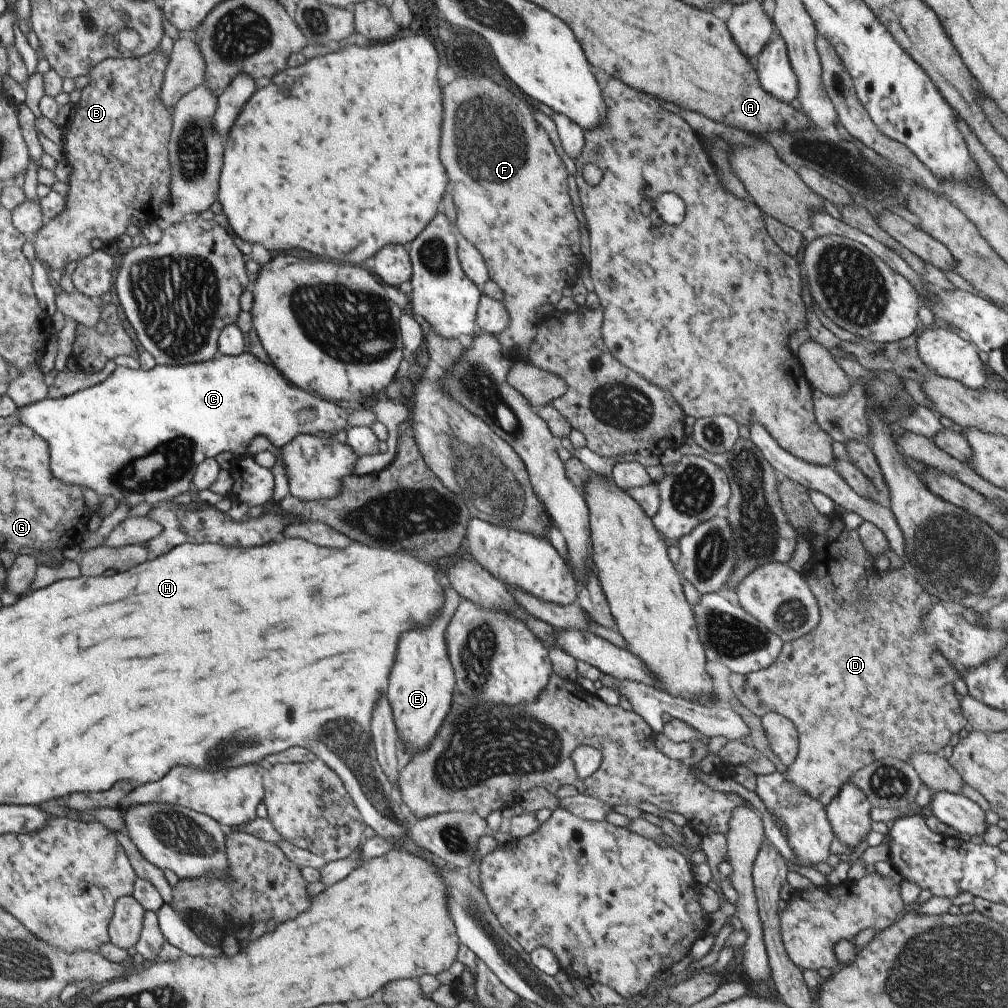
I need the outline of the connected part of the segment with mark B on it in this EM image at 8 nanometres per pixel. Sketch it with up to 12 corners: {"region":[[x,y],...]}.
{"region":[[168,56],[107,57],[64,127],[50,270],[169,205]]}

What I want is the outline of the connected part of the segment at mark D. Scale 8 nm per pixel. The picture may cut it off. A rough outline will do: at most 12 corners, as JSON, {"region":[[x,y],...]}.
{"region":[[777,476],[819,622],[728,685],[825,806],[964,733],[911,569]]}

